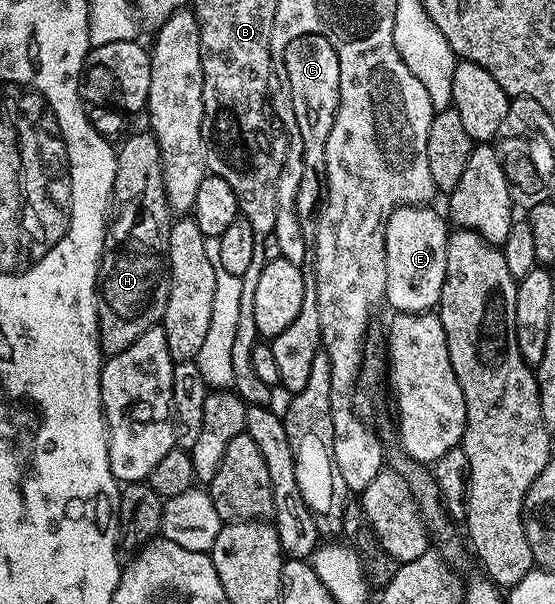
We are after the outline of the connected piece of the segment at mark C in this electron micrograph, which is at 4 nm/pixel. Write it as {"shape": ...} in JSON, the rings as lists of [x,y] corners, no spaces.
{"shape":[[[322,35],[296,37],[293,46],[286,51],[286,68],[288,69],[288,81],[285,86],[289,87],[292,97],[292,109],[289,114],[296,121],[296,125],[300,125],[300,138],[304,140],[304,157],[302,159],[306,163],[300,185],[292,193],[292,199],[294,199],[292,211],[298,217],[298,224],[304,237],[310,241],[313,240],[318,228],[318,212],[326,194],[326,146],[328,145],[328,133],[332,133],[332,121],[338,112],[338,94],[340,93],[338,50]]]}

